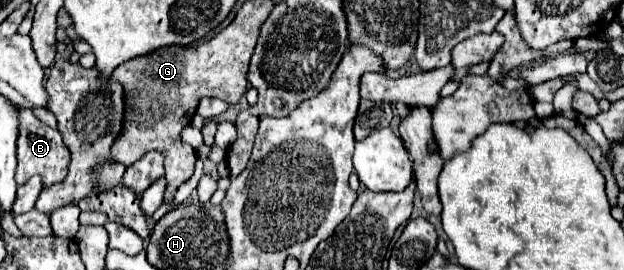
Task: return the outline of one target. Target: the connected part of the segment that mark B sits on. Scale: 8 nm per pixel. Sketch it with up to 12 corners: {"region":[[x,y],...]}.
{"region":[[18,106],[16,184],[44,186],[68,174],[70,150],[58,130]]}

